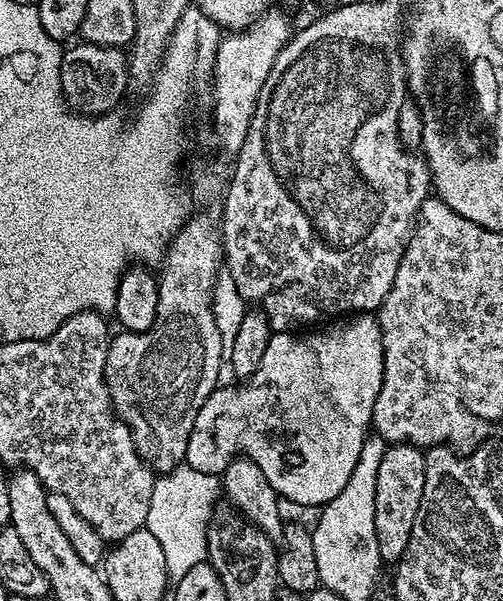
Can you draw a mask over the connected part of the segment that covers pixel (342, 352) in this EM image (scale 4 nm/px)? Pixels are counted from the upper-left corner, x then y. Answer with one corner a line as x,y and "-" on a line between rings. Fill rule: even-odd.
369,312
358,313
345,321
349,320
342,326
333,326
318,334
305,334
302,338
296,338
293,332
274,333
267,344
267,352
263,352
263,360
269,362
269,394
248,394
247,398
247,415
255,420
271,406
295,410
295,476
267,476
267,480
275,483
278,495
304,500
314,508
335,500
335,496
343,492
343,484
351,480
351,472
355,472
359,452
363,452
363,444
373,424
375,400
385,375
380,321

